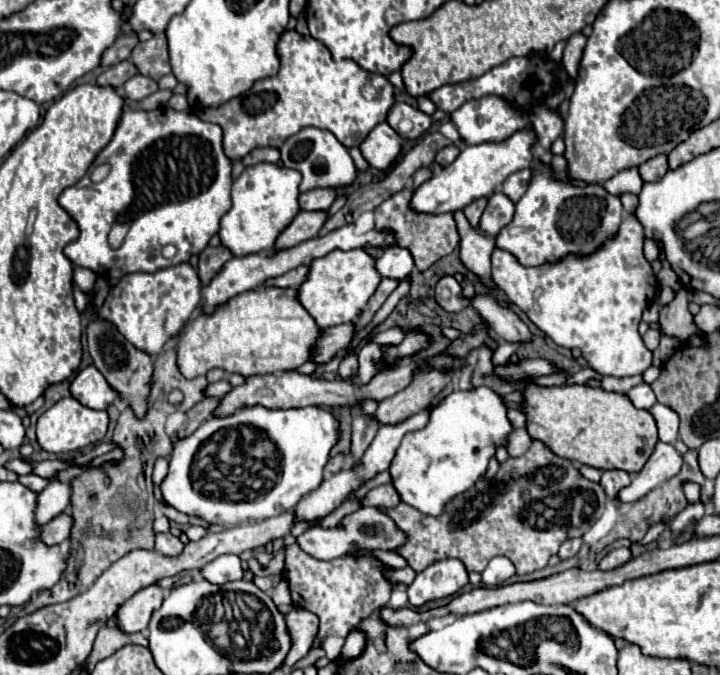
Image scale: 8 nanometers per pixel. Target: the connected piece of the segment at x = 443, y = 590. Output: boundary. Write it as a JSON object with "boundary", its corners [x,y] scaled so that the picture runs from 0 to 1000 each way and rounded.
{"boundary":[[[615,828],[576,852],[574,864],[565,867],[565,884],[571,899],[582,902],[596,890],[632,881],[649,864],[651,858],[643,834],[638,828]]]}

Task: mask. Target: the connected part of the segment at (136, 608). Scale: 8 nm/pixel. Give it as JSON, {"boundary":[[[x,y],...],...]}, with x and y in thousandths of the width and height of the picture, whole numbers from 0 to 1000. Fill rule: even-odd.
{"boundary":[[[207,867],[190,876],[182,887],[176,887],[163,905],[165,929],[176,938],[201,935],[210,917],[210,908],[224,899],[229,887],[229,876],[221,867]]]}

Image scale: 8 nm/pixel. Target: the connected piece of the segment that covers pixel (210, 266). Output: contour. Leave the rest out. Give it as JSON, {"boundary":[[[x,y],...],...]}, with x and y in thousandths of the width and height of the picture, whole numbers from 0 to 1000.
{"boundary":[[[304,363],[304,366],[285,366],[276,375],[276,396],[274,396],[279,419],[288,422],[321,381],[324,381],[321,372],[315,366],[310,366],[310,363]]]}

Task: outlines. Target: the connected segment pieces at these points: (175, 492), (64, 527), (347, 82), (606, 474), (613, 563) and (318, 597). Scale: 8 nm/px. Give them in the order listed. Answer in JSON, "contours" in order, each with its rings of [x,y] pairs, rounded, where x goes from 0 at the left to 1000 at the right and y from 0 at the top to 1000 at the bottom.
{"contours":[[[[346,603],[318,618],[296,618],[282,624],[265,647],[243,653],[235,680],[235,701],[224,716],[224,730],[246,757],[279,766],[299,778],[332,778],[346,769],[365,772],[385,766],[404,757],[421,733],[446,719],[457,671],[471,650],[471,621],[449,603],[399,609]]],[[[88,757],[85,763],[74,766],[65,778],[60,778],[57,799],[60,799],[65,807],[88,804],[88,801],[96,796],[99,781],[101,781],[101,763],[93,760],[93,757]]],[[[396,46],[385,64],[385,81],[388,81],[388,108],[376,117],[363,117],[351,123],[351,129],[332,141],[318,147],[315,153],[304,159],[276,159],[271,170],[276,176],[285,176],[290,182],[301,182],[310,191],[313,206],[313,230],[321,239],[338,236],[346,224],[354,218],[390,218],[399,203],[410,200],[421,188],[440,188],[460,194],[479,218],[499,218],[499,212],[510,203],[510,197],[538,176],[538,164],[546,156],[546,126],[538,114],[521,111],[513,105],[504,105],[493,90],[463,90],[457,73],[443,64],[435,55],[421,55],[413,46]]],[[[838,698],[832,716],[835,716],[835,721],[840,724],[843,736],[846,736],[854,748],[860,748],[860,742],[854,739],[854,733],[857,733],[860,724],[865,724],[865,721],[871,721],[871,719],[876,716],[876,704],[874,704],[871,698]]],[[[851,810],[835,831],[832,831],[832,843],[835,846],[849,846],[863,840],[863,834],[871,834],[876,828],[876,813],[874,810]]],[[[410,804],[399,813],[396,840],[404,849],[407,893],[418,893],[418,902],[426,902],[443,914],[446,944],[479,944],[485,932],[499,926],[501,917],[538,896],[546,870],[529,849],[532,834],[518,825],[493,828],[482,822],[460,831],[443,831],[418,816]]]]}

